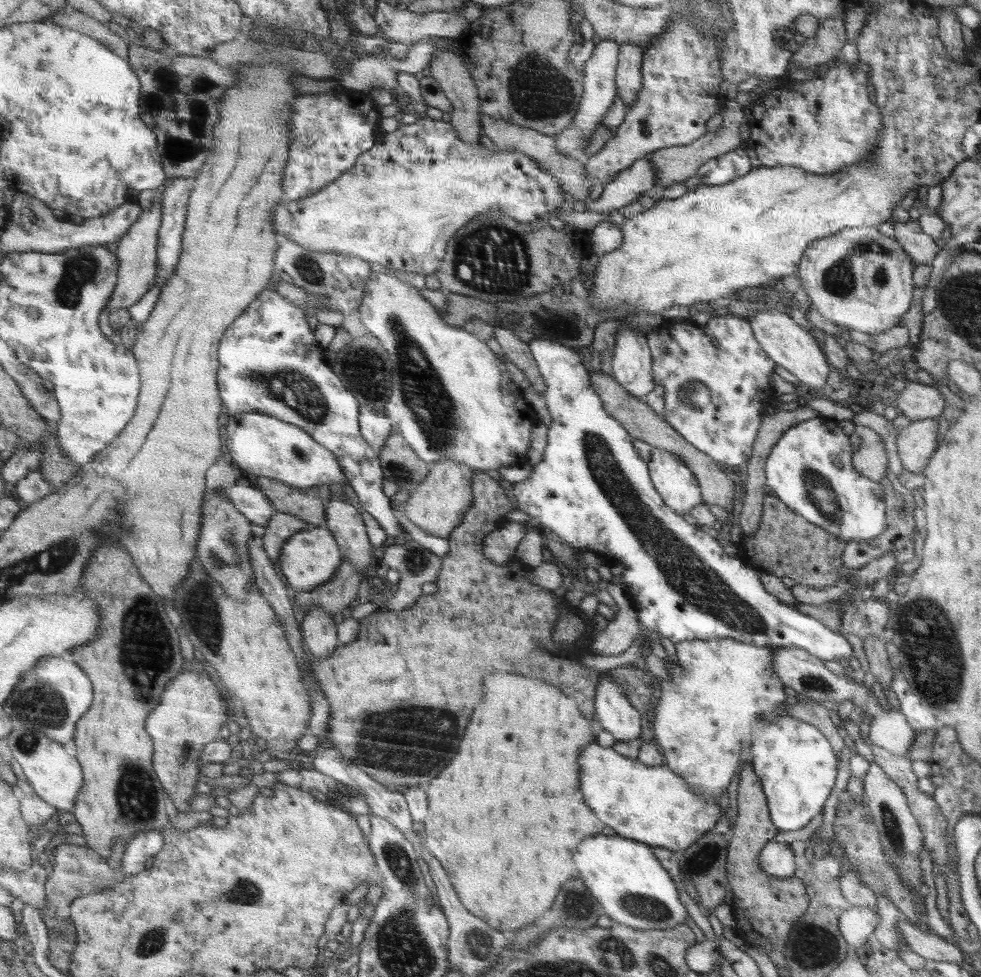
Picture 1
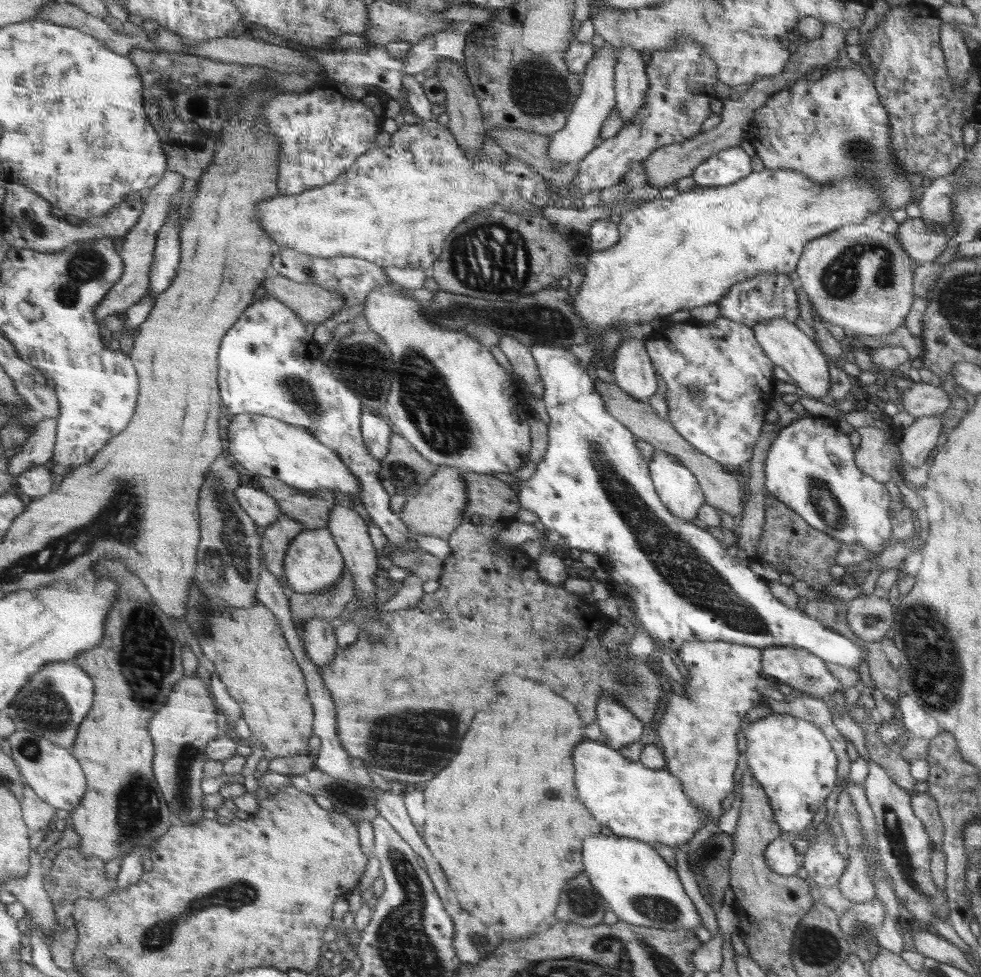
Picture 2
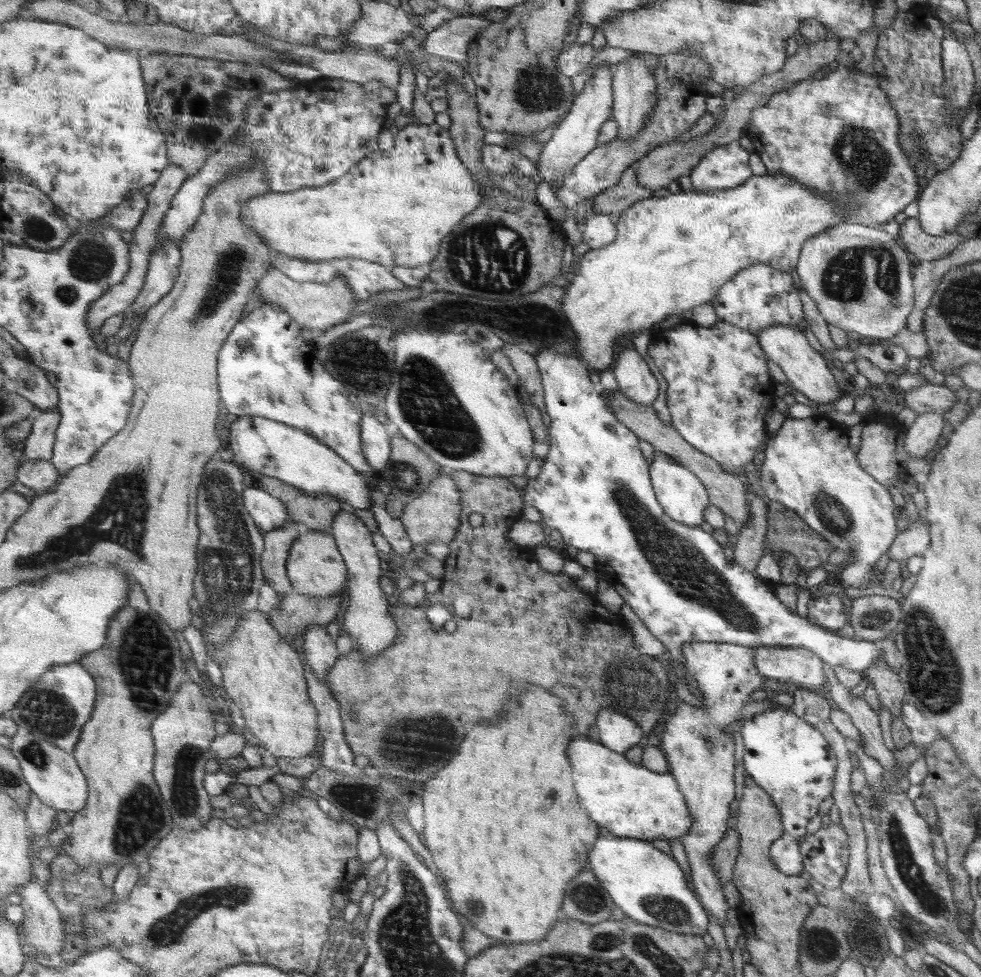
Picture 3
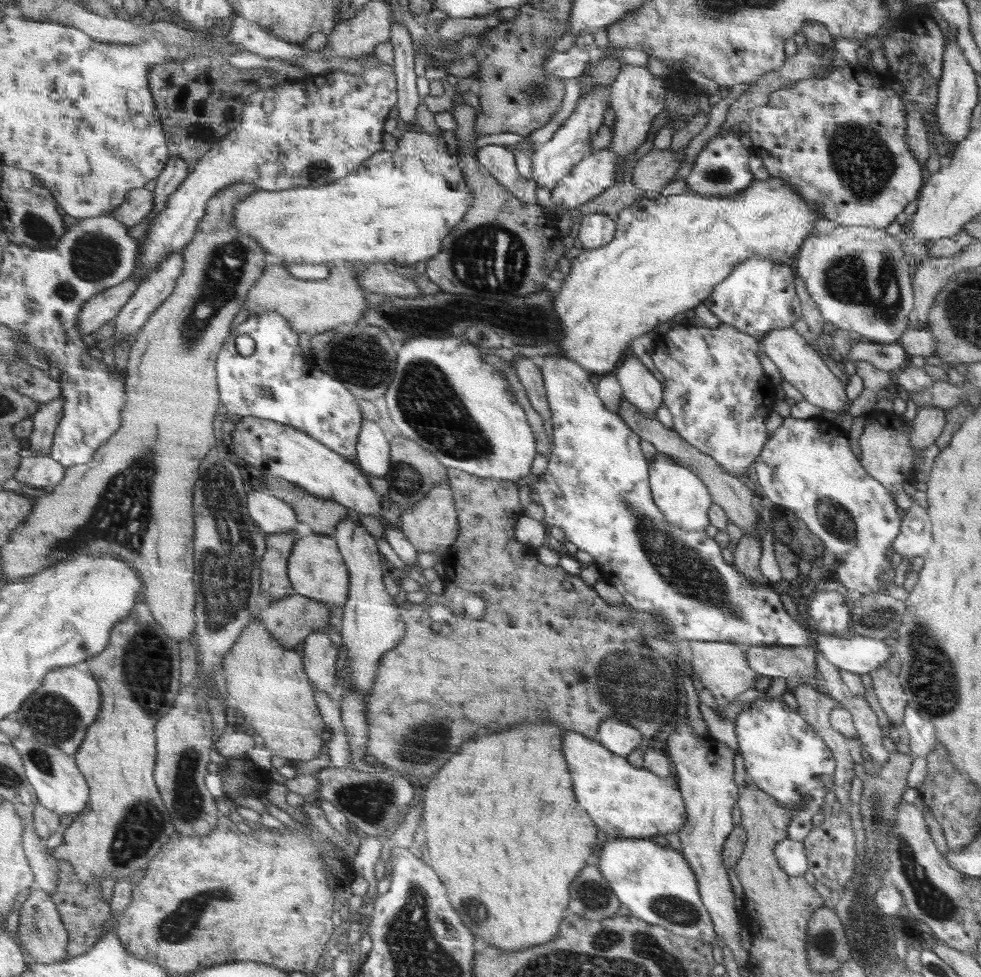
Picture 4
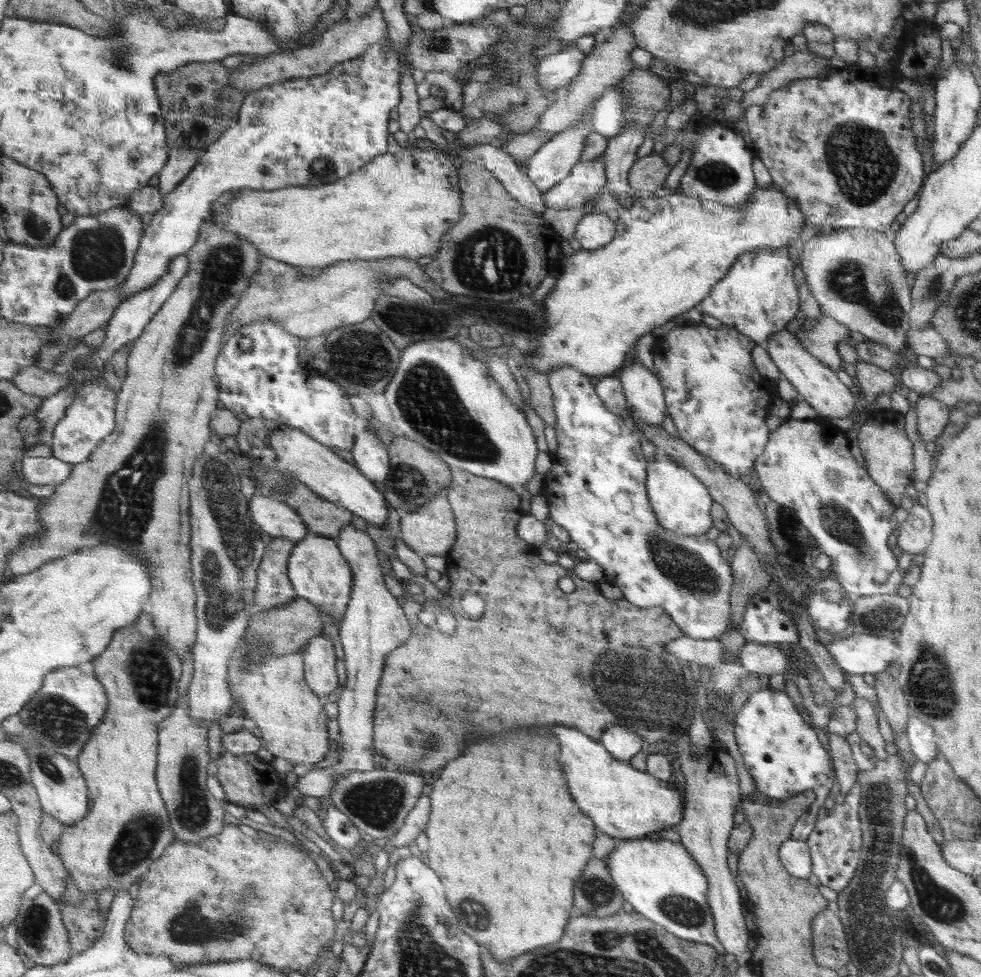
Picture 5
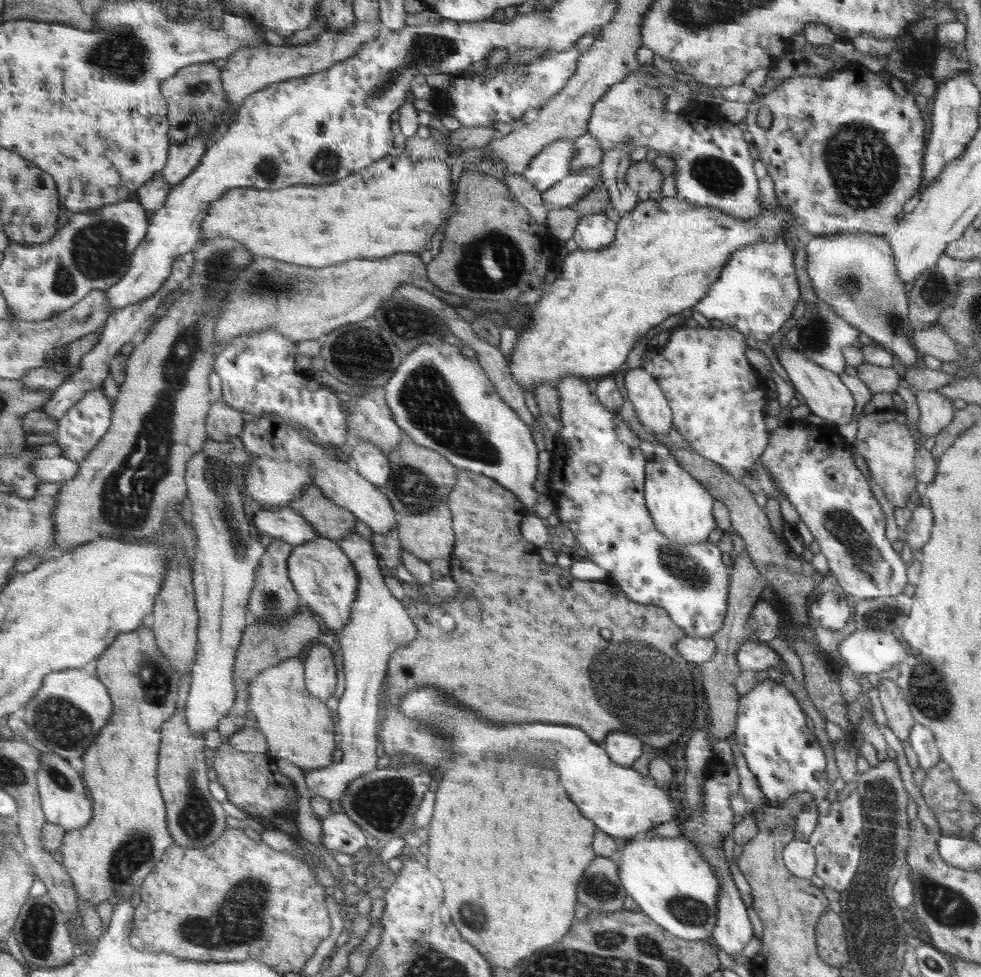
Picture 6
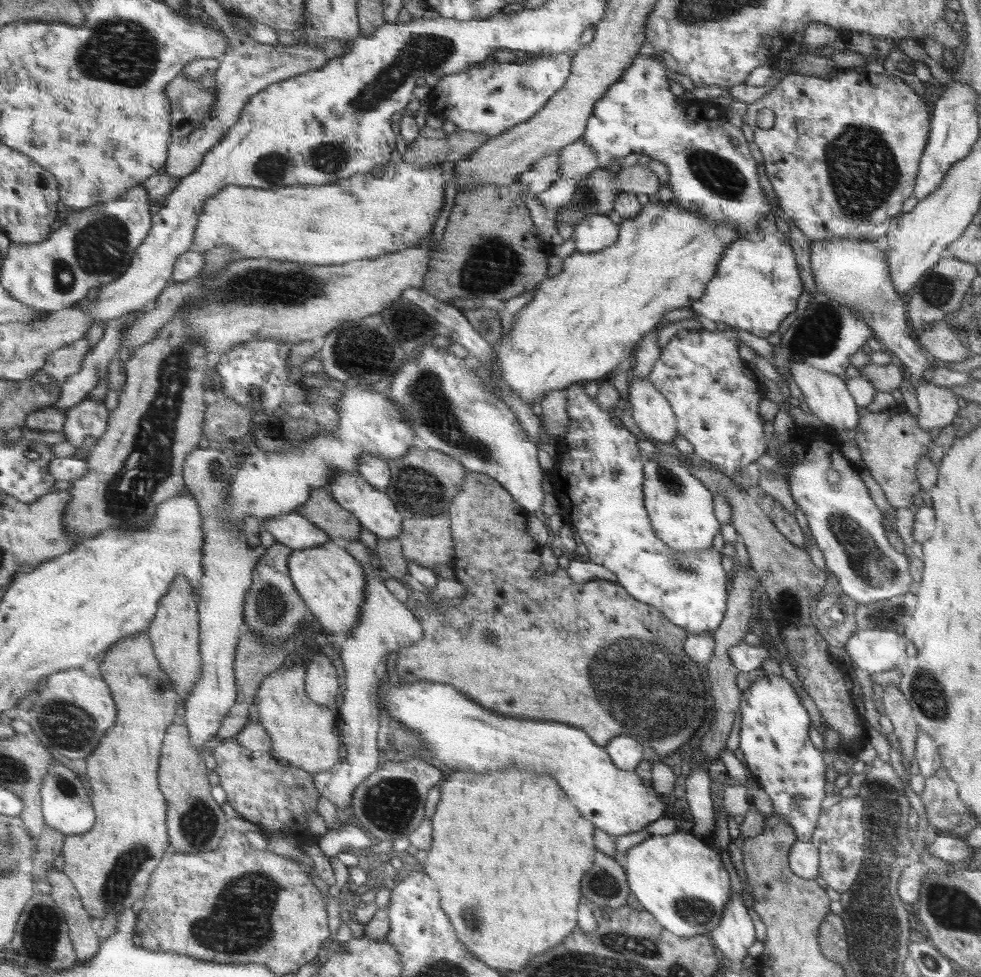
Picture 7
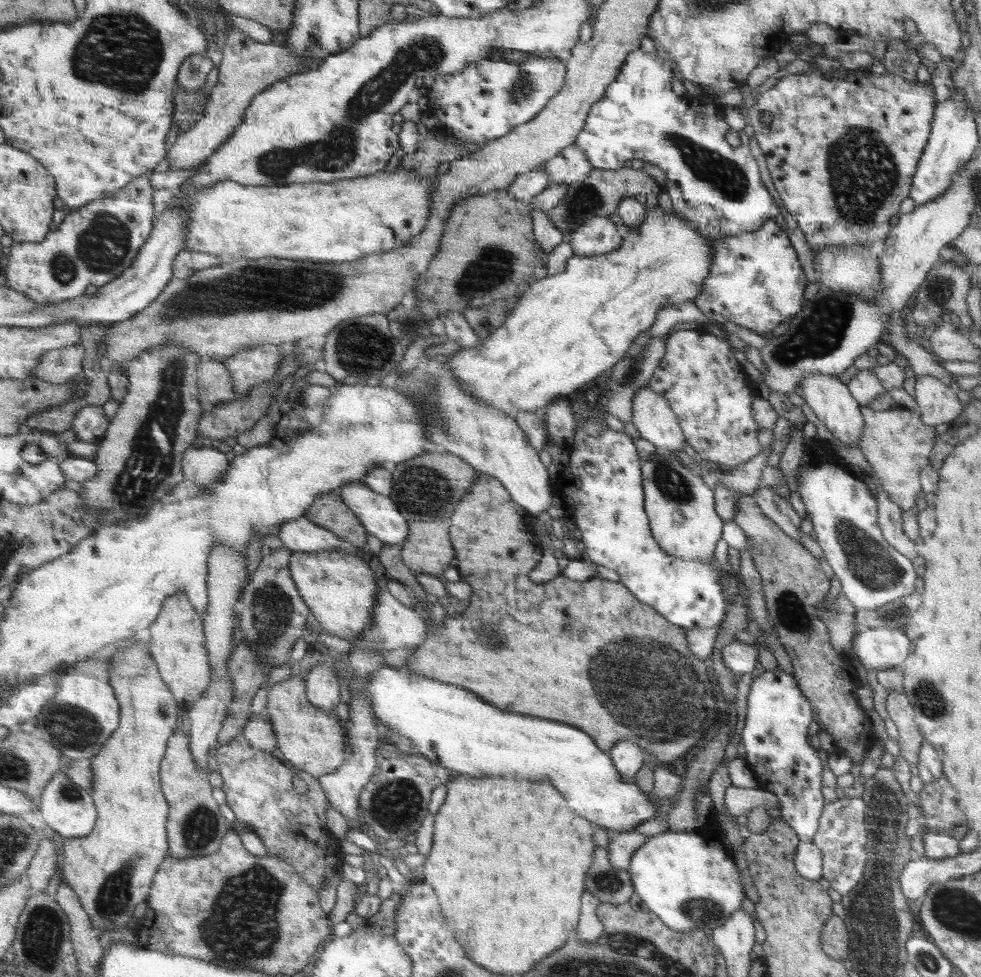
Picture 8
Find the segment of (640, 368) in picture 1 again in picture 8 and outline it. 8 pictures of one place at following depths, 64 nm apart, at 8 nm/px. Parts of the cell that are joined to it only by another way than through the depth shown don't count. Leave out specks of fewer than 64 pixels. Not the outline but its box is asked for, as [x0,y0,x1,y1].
[632,385,687,452]

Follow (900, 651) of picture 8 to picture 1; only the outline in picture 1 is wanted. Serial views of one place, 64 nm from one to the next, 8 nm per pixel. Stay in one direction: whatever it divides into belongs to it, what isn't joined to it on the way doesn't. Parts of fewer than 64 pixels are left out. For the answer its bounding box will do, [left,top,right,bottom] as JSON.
[512,339,854,664]

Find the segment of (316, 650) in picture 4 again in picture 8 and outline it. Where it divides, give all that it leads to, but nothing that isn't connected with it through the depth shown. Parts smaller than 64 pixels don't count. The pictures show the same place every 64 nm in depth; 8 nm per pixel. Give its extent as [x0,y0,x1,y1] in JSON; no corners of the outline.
[306,661,340,711]

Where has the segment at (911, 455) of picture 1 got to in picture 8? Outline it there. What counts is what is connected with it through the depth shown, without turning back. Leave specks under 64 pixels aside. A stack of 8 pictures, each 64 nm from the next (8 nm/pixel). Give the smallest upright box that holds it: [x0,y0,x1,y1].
[914,374,965,427]

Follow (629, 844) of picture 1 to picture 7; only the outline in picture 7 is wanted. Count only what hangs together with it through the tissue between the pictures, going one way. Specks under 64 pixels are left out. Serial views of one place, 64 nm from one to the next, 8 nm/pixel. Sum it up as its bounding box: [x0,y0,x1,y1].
[624,830,733,937]

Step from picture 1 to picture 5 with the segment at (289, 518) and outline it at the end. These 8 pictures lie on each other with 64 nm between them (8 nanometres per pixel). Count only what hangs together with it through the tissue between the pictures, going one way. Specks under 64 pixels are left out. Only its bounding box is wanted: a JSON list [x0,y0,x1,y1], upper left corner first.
[254,537,297,611]

